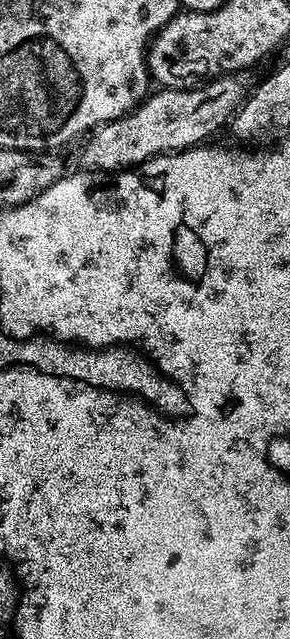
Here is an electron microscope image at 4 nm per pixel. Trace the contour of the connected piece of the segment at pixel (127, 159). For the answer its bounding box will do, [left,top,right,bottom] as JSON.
[82,73,248,173]

